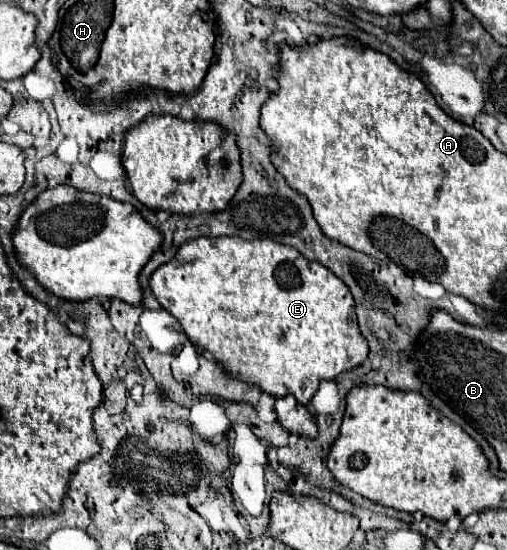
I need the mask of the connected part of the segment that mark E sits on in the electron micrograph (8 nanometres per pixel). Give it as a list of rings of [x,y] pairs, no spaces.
[[[195,237],[185,241],[177,255],[151,275],[153,295],[181,323],[187,339],[211,353],[227,375],[257,385],[273,397],[295,395],[305,405],[321,379],[333,379],[361,365],[369,347],[357,327],[355,301],[347,285],[325,265],[305,259],[289,245],[271,239],[247,241],[241,237]]]

